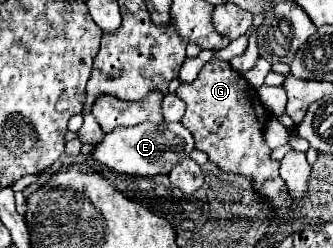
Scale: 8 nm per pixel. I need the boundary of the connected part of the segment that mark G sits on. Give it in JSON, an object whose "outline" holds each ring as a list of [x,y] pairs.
{"outline":[[[211,59],[203,65],[193,83],[183,83],[177,89],[177,97],[187,103],[187,111],[181,123],[193,133],[195,149],[209,155],[209,161],[227,173],[247,175],[253,181],[253,191],[265,199],[273,213],[275,223],[289,223],[287,213],[293,209],[287,197],[287,187],[279,177],[279,161],[271,159],[271,149],[265,143],[263,131],[269,121],[269,111],[259,101],[257,91],[231,69],[227,61]]]}

